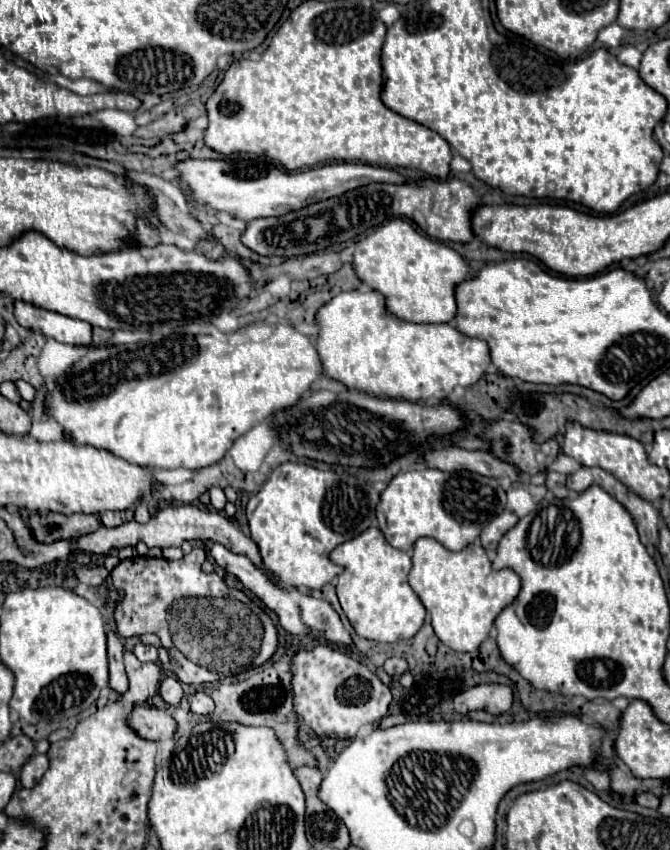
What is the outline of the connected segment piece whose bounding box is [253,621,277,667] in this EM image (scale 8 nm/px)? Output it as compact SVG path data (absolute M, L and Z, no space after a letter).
M265 621L265 639L261 639L261 651L257 651L257 659L253 659L253 667L263 665L273 657L277 649L277 629L275 625L267 625Z

